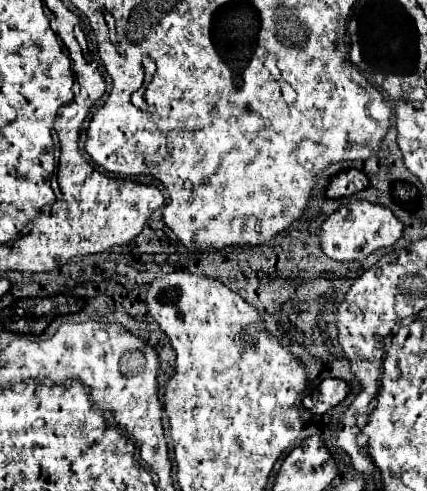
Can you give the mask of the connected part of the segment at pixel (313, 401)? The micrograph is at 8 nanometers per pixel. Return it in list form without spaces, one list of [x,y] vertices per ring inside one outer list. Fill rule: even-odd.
[[[327,378],[303,398],[303,408],[313,414],[325,414],[329,408],[337,406],[347,396],[347,392],[349,386],[343,380]]]

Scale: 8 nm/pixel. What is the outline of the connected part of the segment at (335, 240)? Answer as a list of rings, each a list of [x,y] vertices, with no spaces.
[[[355,200],[343,208],[331,212],[321,226],[321,248],[333,260],[363,260],[371,252],[383,246],[393,246],[403,234],[401,222],[393,212],[381,204],[371,204],[367,200]]]

